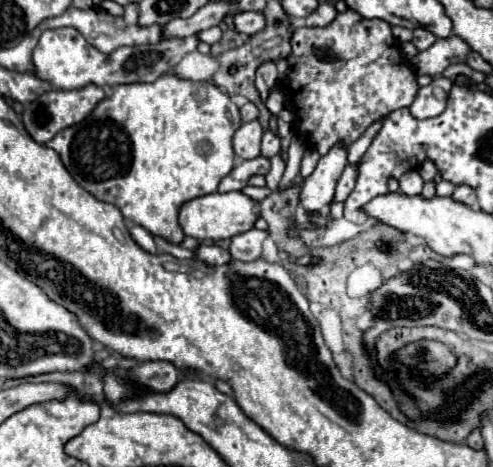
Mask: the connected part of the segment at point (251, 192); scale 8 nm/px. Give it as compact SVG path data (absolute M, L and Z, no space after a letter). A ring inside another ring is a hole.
M247 185L242 192L257 202L262 201L271 194L271 190L268 187L253 187L249 185Z

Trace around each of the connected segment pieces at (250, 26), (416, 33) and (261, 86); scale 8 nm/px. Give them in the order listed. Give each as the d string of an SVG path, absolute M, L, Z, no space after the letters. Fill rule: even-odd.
M241 12L233 20L235 20L237 32L249 34L249 36L253 36L253 34L261 32L261 28L265 28L263 12Z
M417 26L417 28L413 30L413 40L411 40L411 42L415 44L417 50L425 50L425 48L429 48L435 40L437 40L437 36L433 36L433 32L429 32L427 28Z
M265 62L265 64L261 64L259 68L257 68L257 80L255 80L255 86L257 86L257 90L261 92L261 98L265 100L267 98L267 94L269 94L269 90L273 88L277 84L277 66L275 66L275 62Z

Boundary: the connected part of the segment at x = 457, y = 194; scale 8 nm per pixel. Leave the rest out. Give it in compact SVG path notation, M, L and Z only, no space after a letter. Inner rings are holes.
M461 184L461 186L455 188L453 198L459 200L459 202L463 202L463 204L467 204L467 206L471 206L471 208L477 208L477 196L475 196L475 192L473 192L473 188L469 188L465 184Z

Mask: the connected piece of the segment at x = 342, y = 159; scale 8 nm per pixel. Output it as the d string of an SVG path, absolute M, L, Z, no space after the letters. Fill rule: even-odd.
M335 144L325 156L319 158L313 174L305 180L301 188L301 206L307 212L321 212L333 200L335 186L339 176L347 166L347 148L345 144Z

